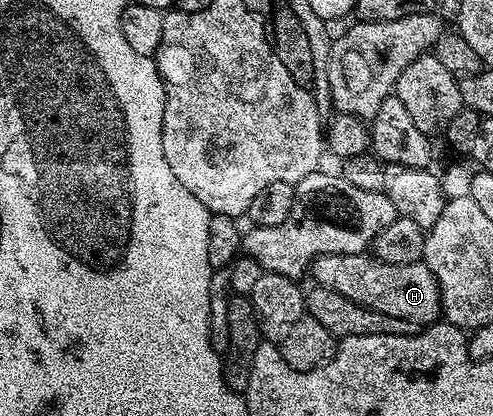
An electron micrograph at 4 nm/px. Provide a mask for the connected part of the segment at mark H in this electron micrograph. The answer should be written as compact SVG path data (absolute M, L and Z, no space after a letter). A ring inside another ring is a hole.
M366 252L353 255L321 255L310 267L309 277L320 289L337 291L345 299L357 303L366 309L377 311L381 315L393 315L393 319L405 319L409 323L417 323L421 327L436 324L441 317L439 304L439 284L425 264L418 265L394 265L384 261L372 259Z

